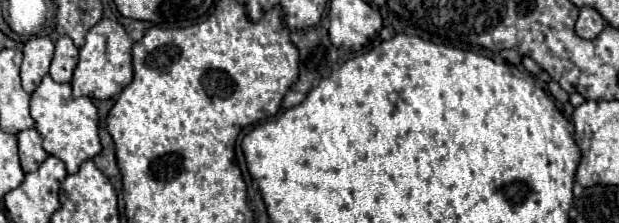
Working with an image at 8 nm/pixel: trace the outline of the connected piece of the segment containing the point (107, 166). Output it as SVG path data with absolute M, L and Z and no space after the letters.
M101 128L99 130L99 136L101 136L101 144L103 144L103 150L101 150L101 154L97 156L97 158L93 158L95 160L95 164L97 164L97 168L105 174L105 176L117 176L119 174L119 168L117 168L117 162L115 162L115 144L113 144L113 140L111 140L111 136L109 136L109 132L105 130L105 128Z

